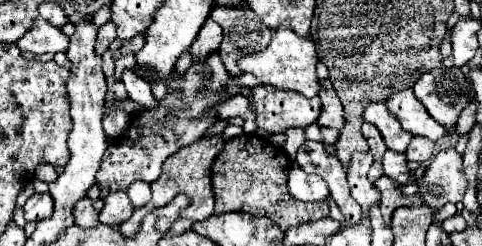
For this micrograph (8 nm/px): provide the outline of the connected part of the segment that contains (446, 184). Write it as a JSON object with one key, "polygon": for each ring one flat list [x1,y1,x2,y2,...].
{"polygon":[[454,148,440,150,416,184,424,204,432,210,438,210,448,202,460,202,466,192,462,156]]}

